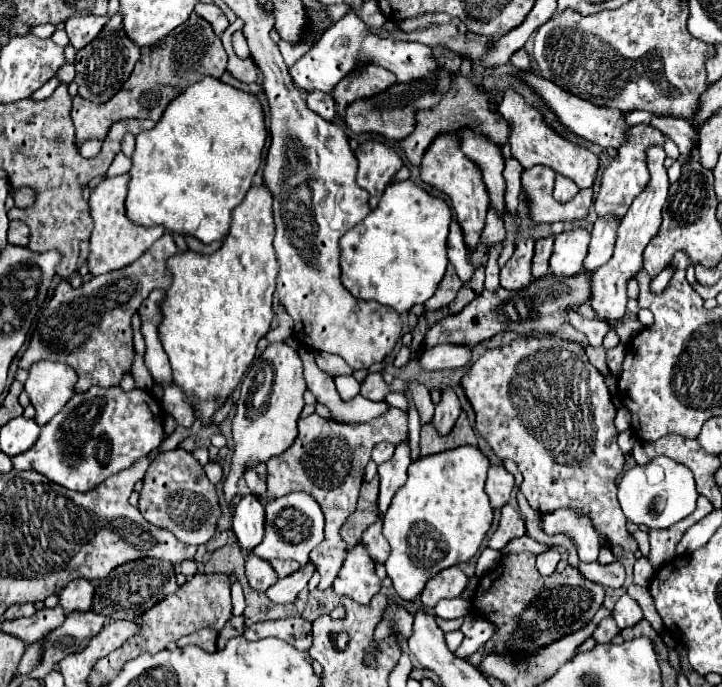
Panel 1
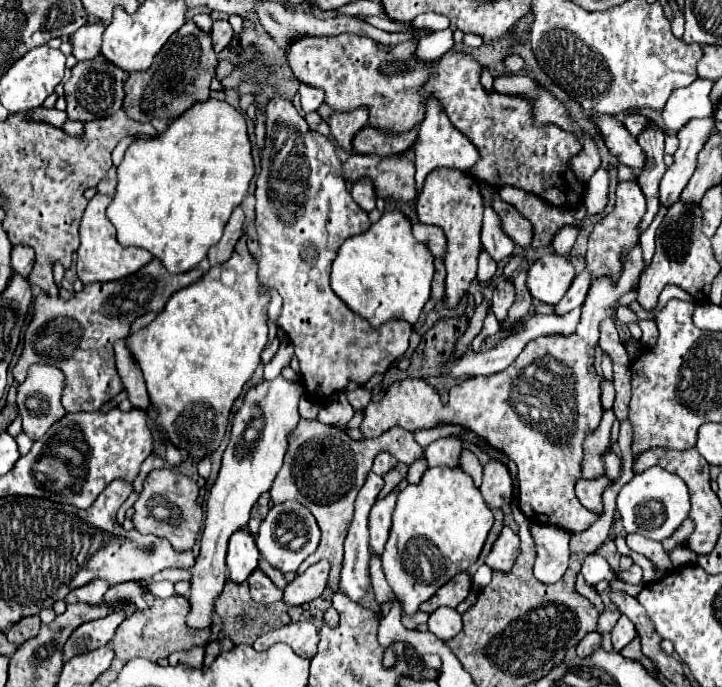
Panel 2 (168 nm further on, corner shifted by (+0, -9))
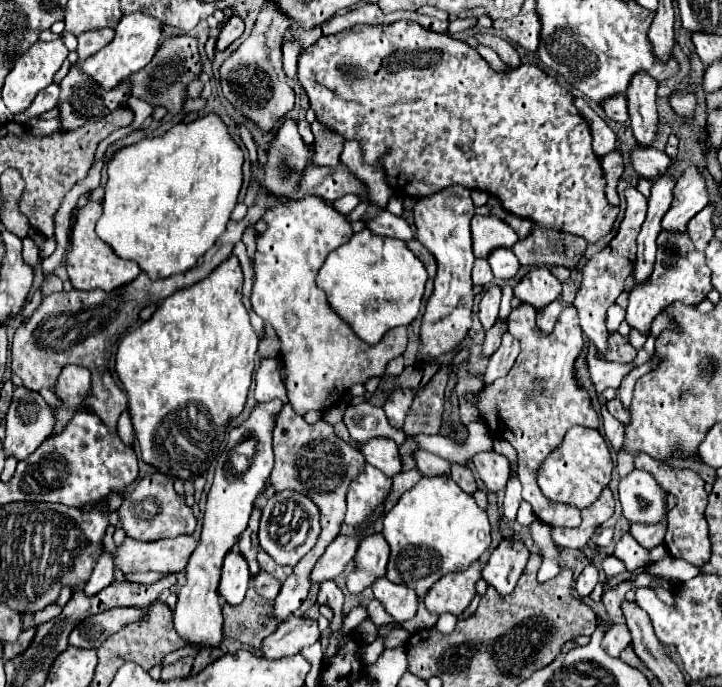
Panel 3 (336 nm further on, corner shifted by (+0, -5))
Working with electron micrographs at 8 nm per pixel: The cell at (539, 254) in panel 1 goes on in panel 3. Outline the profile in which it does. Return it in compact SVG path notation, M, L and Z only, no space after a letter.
M498 320L488 332L486 332L486 340L484 340L484 356L492 354L498 346L500 346L500 338L502 334L508 330L508 320Z

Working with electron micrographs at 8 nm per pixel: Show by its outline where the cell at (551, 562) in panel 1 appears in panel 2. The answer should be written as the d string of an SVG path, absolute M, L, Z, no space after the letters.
M530 524L530 534L536 546L536 562L534 562L534 576L542 584L554 584L562 580L570 552L570 532L556 528L556 526L540 526Z

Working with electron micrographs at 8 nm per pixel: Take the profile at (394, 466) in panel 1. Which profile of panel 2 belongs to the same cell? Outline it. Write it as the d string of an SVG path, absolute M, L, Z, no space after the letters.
M396 492L388 494L386 498L378 500L370 512L370 552L380 556L386 540L388 540L388 532L390 532L390 524L392 524L392 512L394 512L394 504L396 504Z

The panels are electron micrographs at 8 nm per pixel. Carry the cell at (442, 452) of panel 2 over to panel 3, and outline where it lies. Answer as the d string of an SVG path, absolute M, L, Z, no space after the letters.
M450 464L450 478L454 482L458 482L458 486L462 486L462 490L466 490L468 494L474 494L476 488L476 480L472 476L472 470L468 466L462 464Z

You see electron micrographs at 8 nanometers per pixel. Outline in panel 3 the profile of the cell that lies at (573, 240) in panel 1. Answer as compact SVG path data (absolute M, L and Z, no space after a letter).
M546 266L530 270L514 288L514 296L518 296L526 304L532 304L538 310L554 302L560 296L560 292L562 282Z

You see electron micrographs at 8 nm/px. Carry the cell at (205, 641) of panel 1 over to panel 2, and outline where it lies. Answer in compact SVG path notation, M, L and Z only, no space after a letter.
M202 646L184 650L184 652L174 652L174 654L168 656L170 666L184 664L184 666L190 666L190 668L200 668L202 666L202 660L204 660L204 648Z

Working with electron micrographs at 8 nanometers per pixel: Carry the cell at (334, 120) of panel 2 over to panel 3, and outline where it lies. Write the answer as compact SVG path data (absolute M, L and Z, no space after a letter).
M312 122L314 132L314 156L312 164L318 166L336 166L340 162L340 154L344 150L344 138L342 134L336 134L332 130L326 130L322 122Z

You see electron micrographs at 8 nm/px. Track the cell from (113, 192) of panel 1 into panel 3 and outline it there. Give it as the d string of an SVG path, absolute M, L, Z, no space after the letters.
M88 202L84 208L80 208L78 212L78 222L74 228L74 242L66 254L66 268L68 268L68 276L72 280L72 286L78 290L94 290L94 288L102 288L102 290L114 290L116 286L122 286L130 280L134 280L140 274L140 266L134 260L122 260L114 254L114 250L98 238L98 234L94 232L94 226L98 222L102 214L102 204L100 202Z

